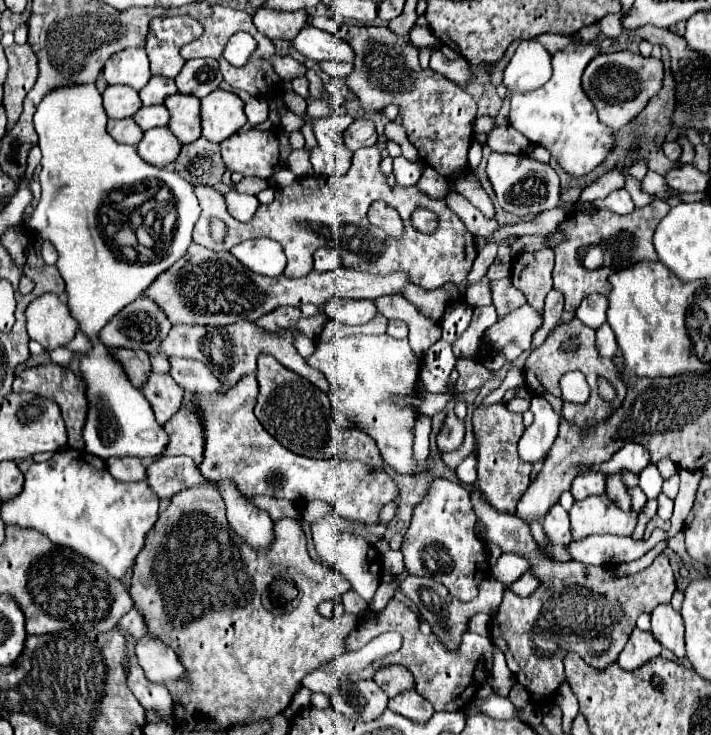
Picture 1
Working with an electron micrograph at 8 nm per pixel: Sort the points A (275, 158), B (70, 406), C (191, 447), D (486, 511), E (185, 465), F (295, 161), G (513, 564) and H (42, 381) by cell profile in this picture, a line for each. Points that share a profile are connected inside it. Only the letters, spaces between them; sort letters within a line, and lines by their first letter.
A
B H
C
D
E
F
G

